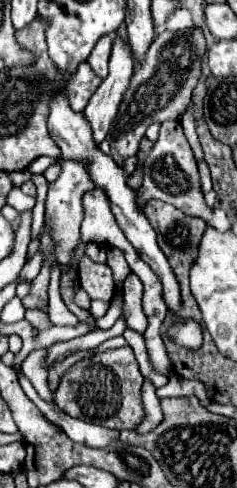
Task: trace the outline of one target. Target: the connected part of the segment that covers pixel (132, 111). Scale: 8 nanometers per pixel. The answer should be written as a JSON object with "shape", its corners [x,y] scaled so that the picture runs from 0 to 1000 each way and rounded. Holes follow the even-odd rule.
{"shape":[[[781,59],[755,68],[679,68],[637,88],[603,133],[586,133],[553,158],[553,174],[502,215],[502,232],[460,264],[451,289],[477,305],[477,326],[494,338],[519,326],[561,322],[586,305],[586,289],[637,252],[688,252],[722,244],[764,244],[806,211],[806,191],[848,158],[848,121],[873,105],[865,76],[848,59]],[[823,96],[823,113],[814,113]]]}

